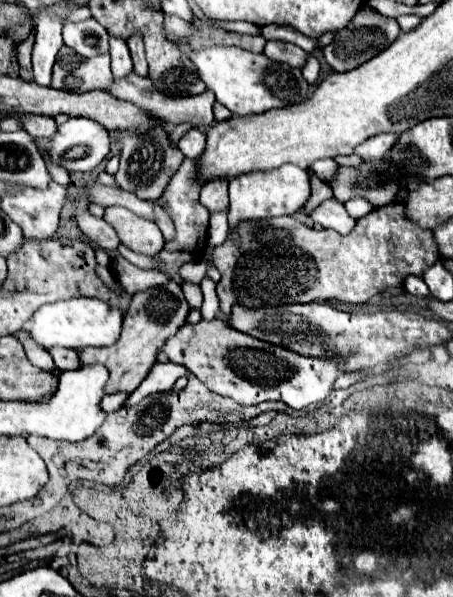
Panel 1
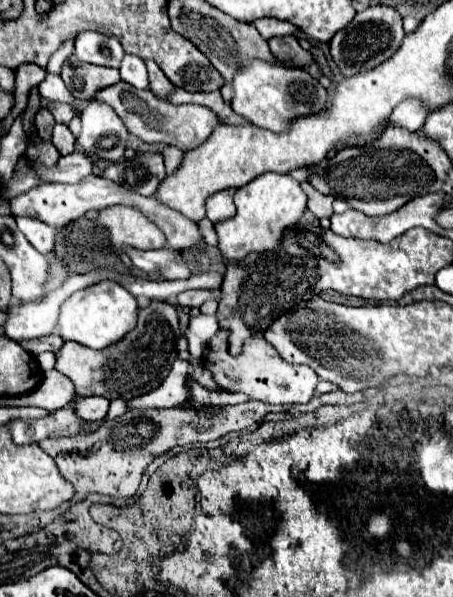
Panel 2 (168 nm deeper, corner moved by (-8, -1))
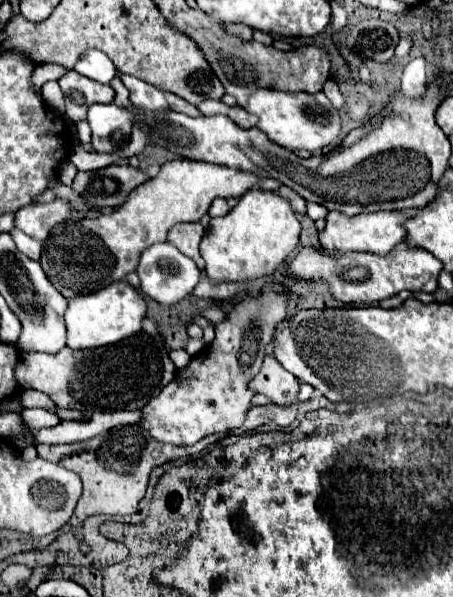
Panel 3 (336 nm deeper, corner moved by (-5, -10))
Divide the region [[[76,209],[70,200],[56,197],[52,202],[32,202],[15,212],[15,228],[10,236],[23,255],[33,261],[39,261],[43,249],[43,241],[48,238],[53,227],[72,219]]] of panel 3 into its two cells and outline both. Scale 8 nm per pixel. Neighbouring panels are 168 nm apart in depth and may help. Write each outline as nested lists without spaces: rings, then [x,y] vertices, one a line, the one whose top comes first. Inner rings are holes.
[[[56,197],[52,202],[32,202],[15,212],[14,224],[16,229],[32,236],[33,239],[45,241],[59,223],[72,219],[76,209],[70,200]]]
[[[12,229],[10,236],[16,247],[23,255],[27,255],[27,258],[33,261],[39,261],[43,249],[43,241],[33,239],[32,236],[26,235],[26,233],[20,231],[20,229]]]

